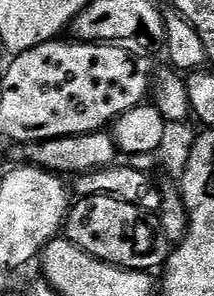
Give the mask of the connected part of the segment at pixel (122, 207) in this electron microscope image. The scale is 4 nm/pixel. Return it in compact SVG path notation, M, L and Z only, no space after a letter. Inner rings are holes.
M116 195L79 198L67 214L64 235L100 261L137 271L153 272L154 267L161 268L172 250L170 238L164 233L161 218L155 212Z

